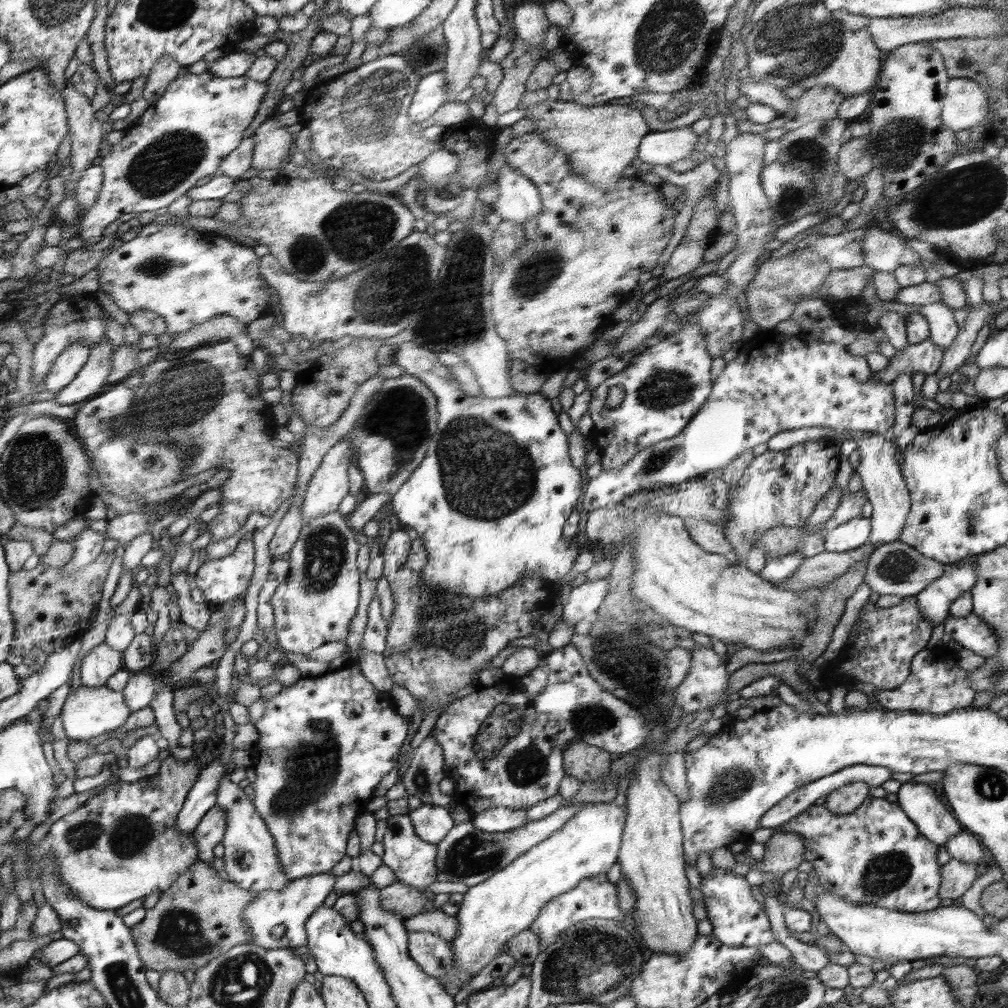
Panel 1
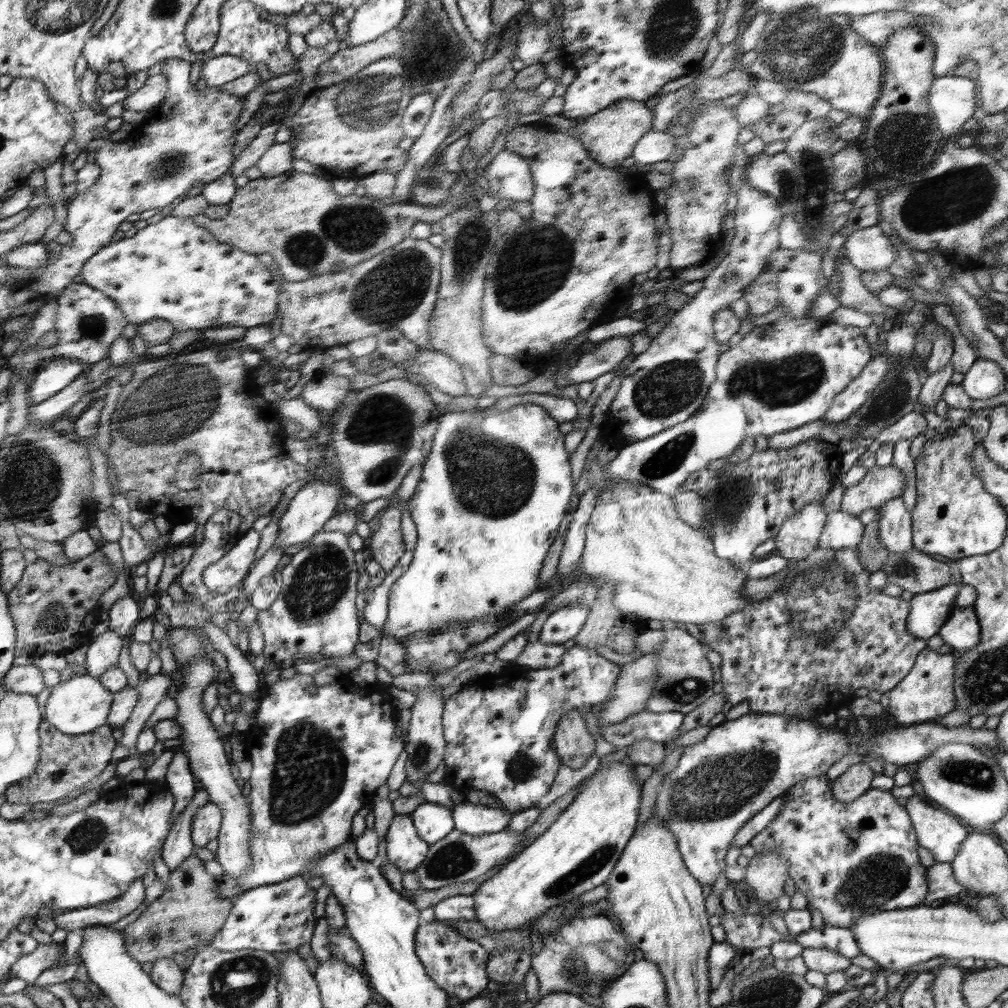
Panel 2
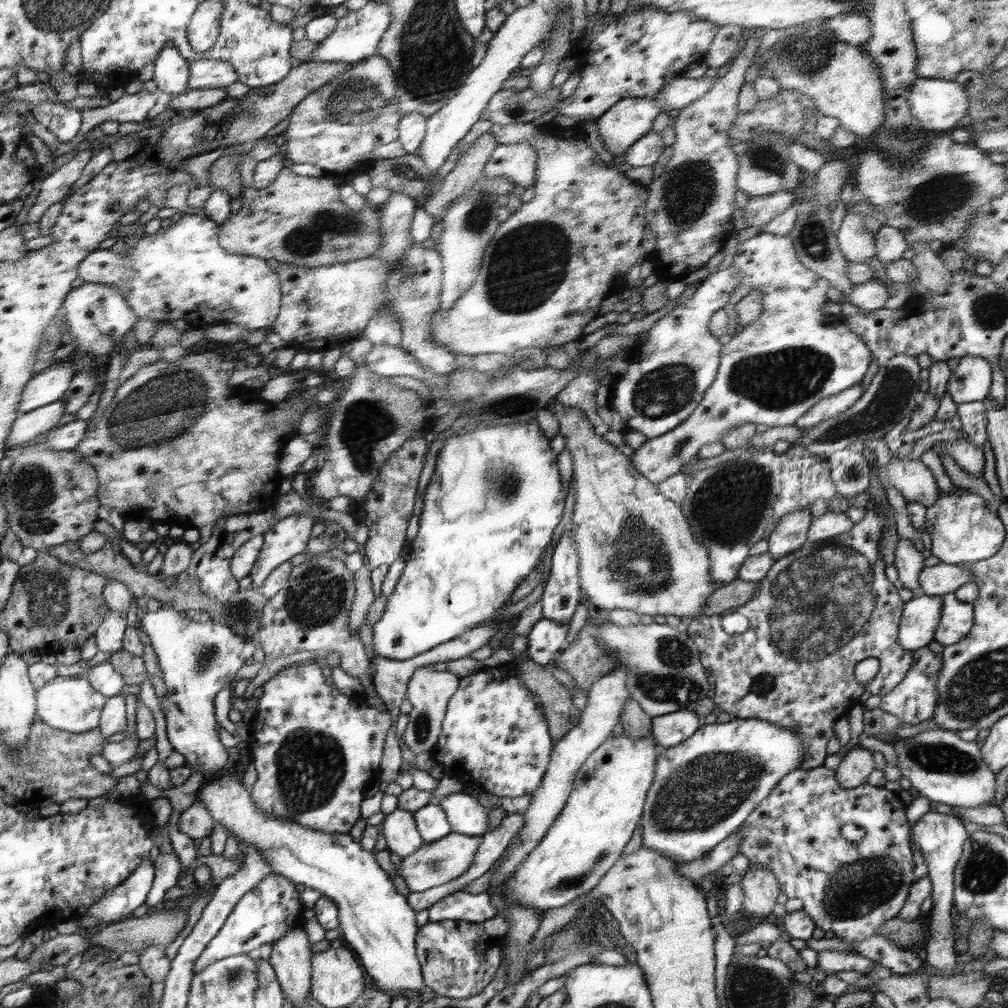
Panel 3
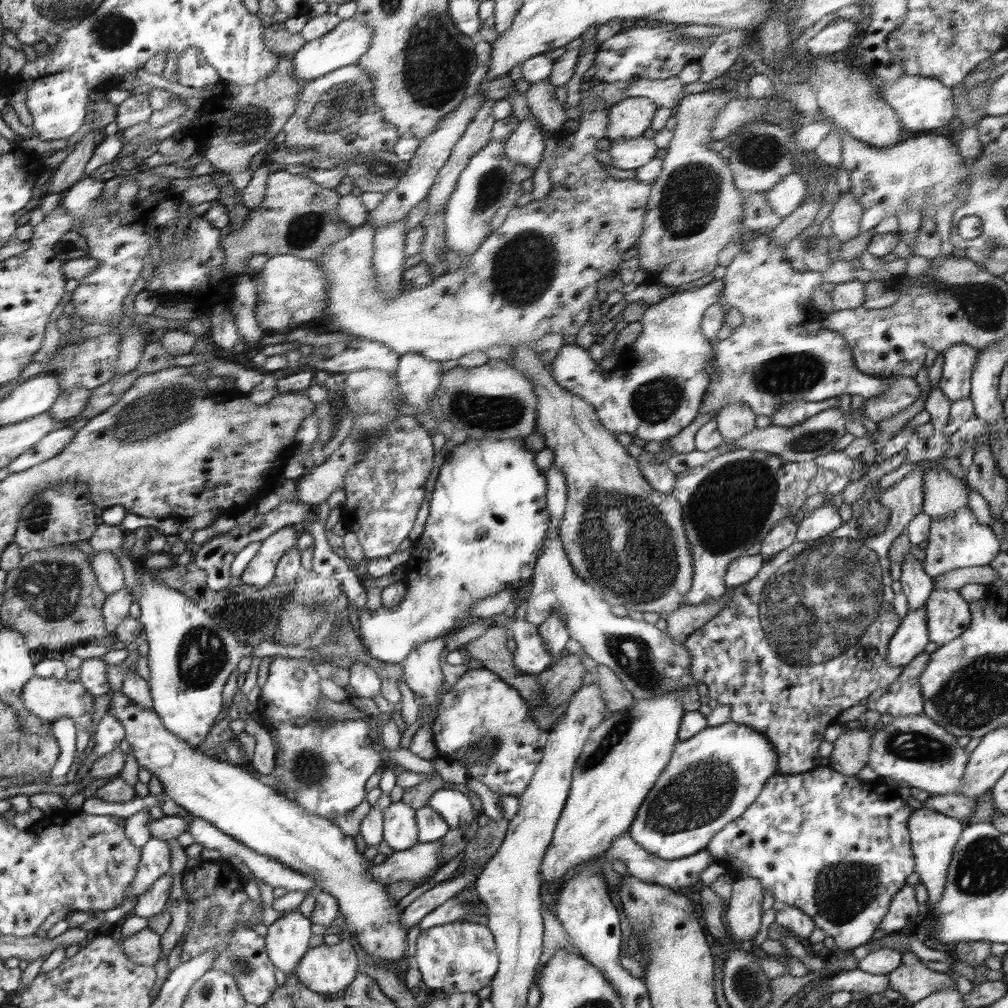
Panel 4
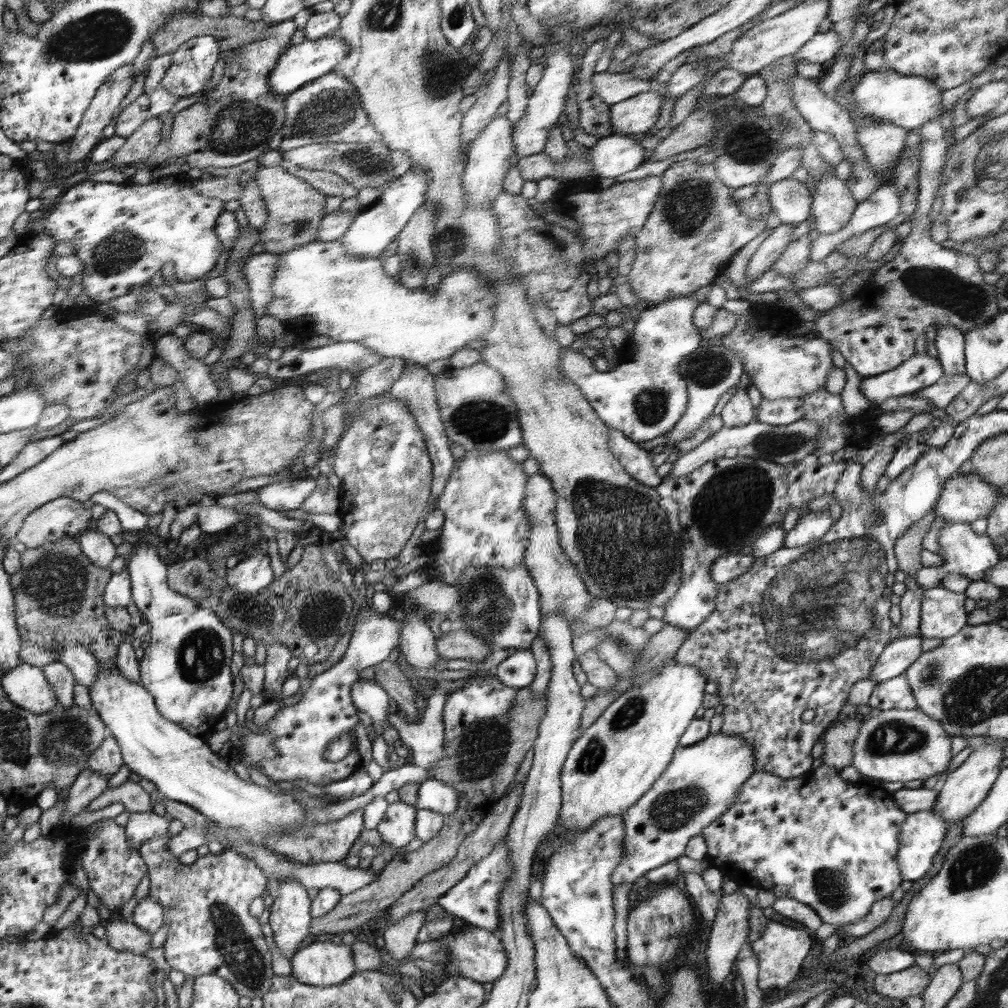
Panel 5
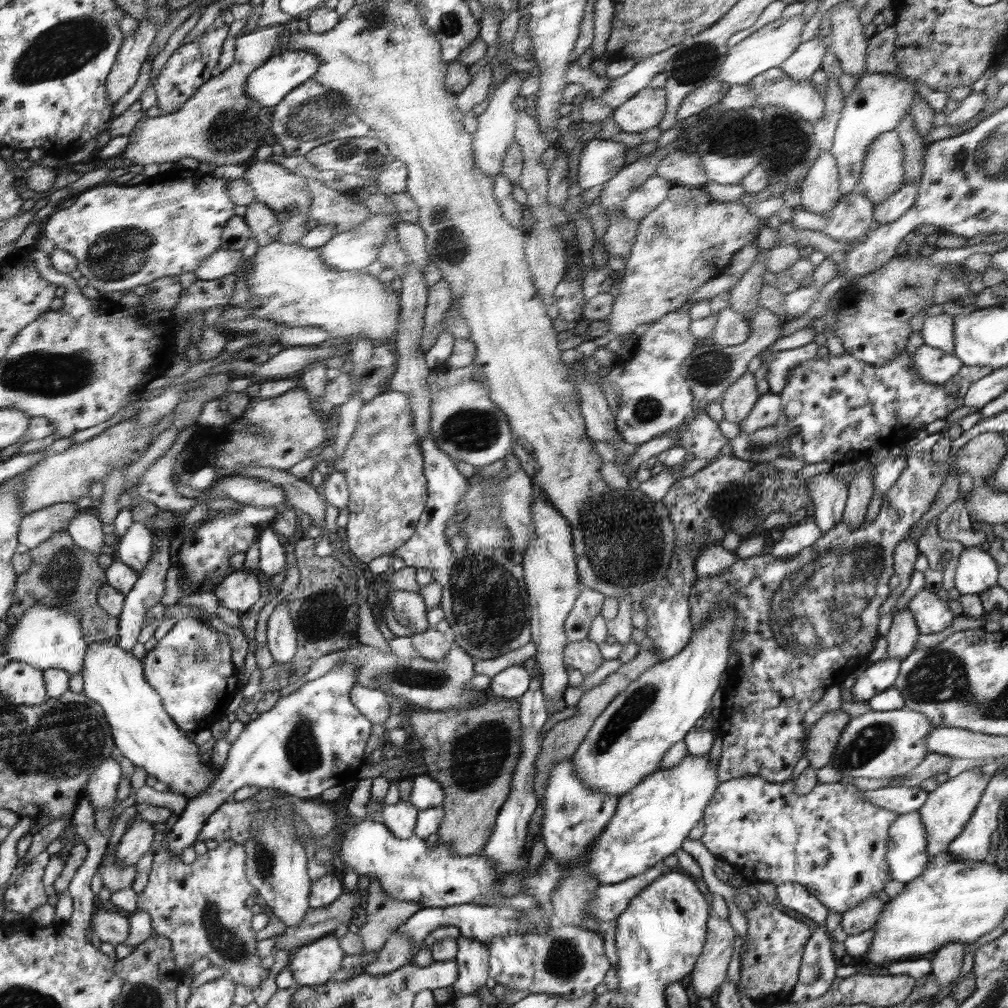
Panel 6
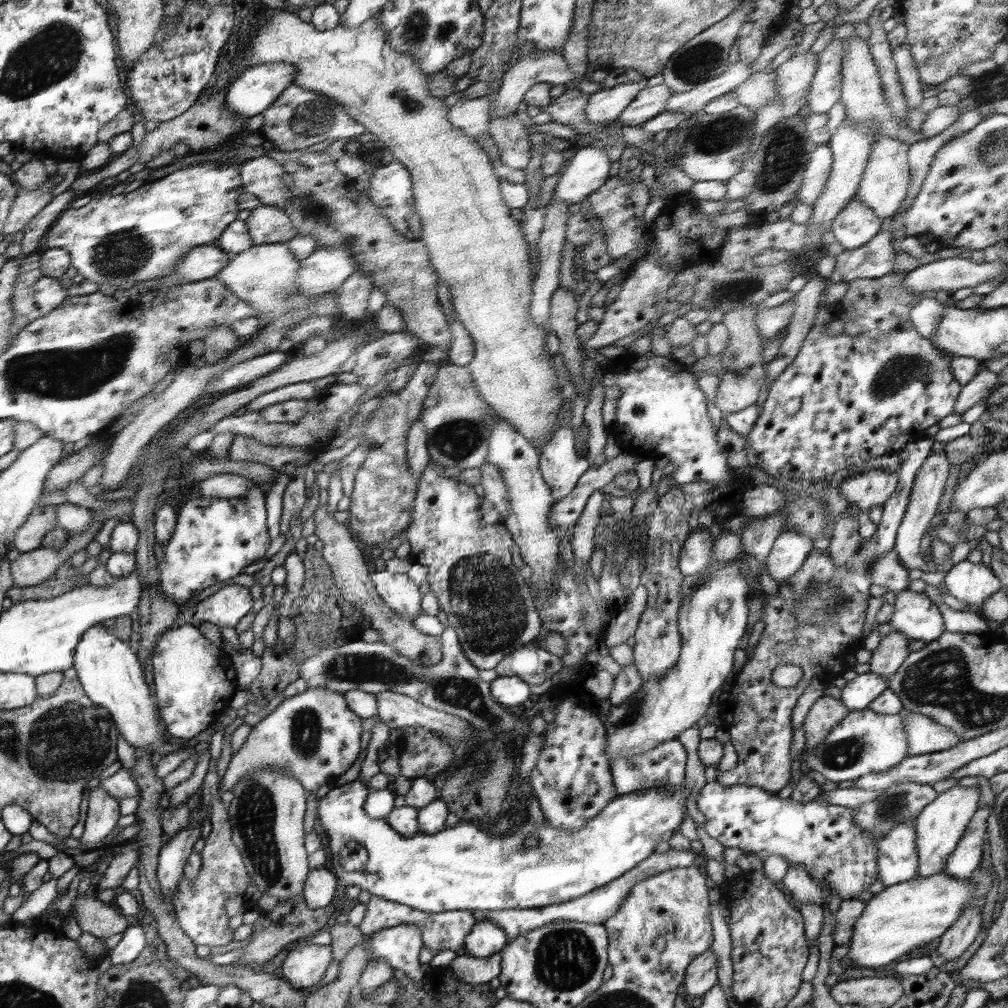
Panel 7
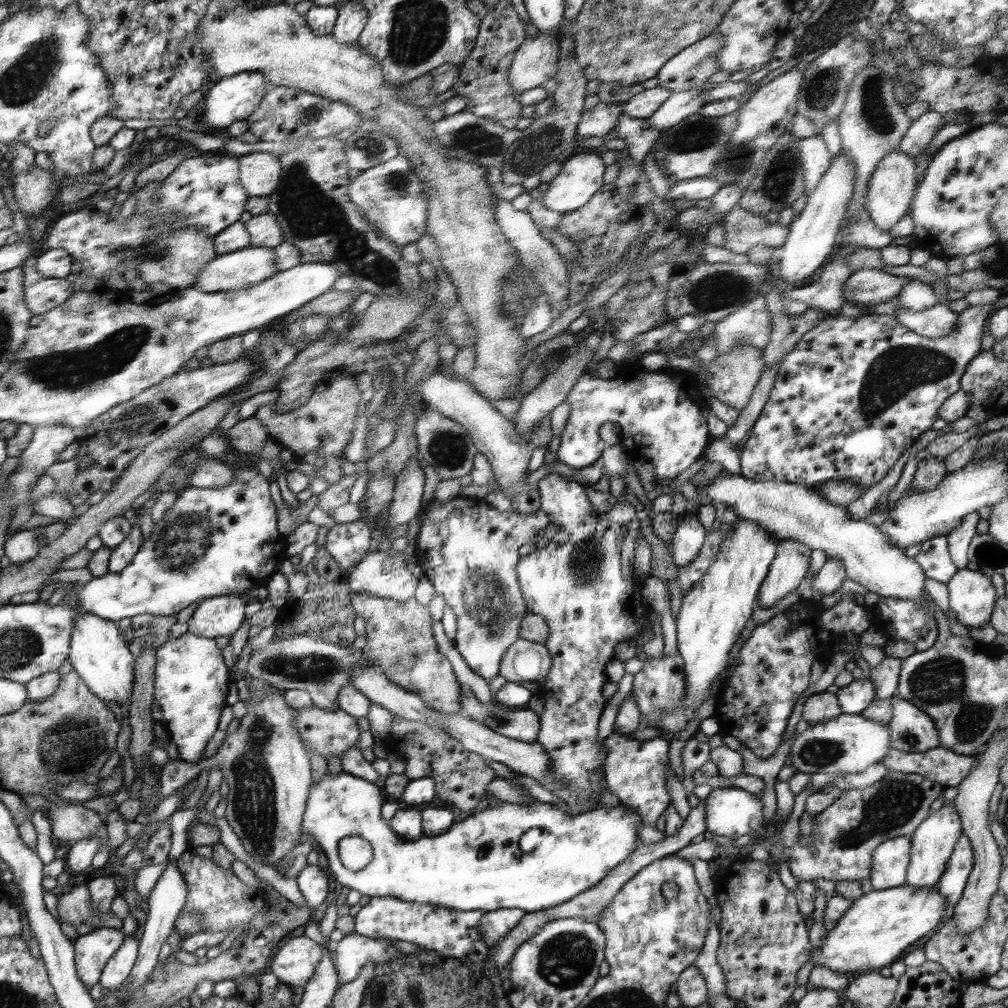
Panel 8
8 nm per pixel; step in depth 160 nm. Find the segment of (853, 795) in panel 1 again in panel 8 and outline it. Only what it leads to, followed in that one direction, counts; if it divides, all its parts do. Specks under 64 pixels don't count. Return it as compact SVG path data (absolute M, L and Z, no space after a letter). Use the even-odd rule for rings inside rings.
M827 691L814 693L804 702L802 726L816 726L821 722L832 720L842 713L835 694Z

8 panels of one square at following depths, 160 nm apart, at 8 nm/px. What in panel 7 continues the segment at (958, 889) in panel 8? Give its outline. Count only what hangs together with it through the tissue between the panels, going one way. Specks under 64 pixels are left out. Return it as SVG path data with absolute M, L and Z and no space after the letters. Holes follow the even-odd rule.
M980 807L968 823L966 830L956 848L947 858L945 871L954 878L972 877L975 870L981 866L984 852L984 836L987 834L987 818L992 807Z

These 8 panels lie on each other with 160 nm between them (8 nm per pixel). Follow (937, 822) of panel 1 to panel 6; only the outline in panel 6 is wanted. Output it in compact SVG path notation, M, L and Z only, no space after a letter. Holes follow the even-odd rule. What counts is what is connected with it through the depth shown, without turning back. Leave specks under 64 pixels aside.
M918 811L897 815L890 826L886 858L891 877L898 882L918 878L929 863L927 834Z

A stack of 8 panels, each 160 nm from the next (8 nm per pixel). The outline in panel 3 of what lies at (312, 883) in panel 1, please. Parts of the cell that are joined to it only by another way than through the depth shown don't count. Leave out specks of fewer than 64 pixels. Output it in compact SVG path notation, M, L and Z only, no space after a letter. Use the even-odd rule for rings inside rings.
M272 873L256 885L235 907L235 911L227 918L223 929L216 934L207 948L198 957L192 969L192 976L200 974L204 968L230 957L248 955L259 950L264 944L272 945L296 928L304 928L306 920L304 909L300 906L300 892L295 883L284 875Z

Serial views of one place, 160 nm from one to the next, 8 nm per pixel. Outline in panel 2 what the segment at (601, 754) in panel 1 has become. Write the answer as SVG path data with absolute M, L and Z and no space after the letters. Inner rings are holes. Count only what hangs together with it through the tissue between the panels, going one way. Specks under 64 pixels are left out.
M572 710L559 722L554 747L562 763L574 770L582 768L594 756L596 740L578 710Z

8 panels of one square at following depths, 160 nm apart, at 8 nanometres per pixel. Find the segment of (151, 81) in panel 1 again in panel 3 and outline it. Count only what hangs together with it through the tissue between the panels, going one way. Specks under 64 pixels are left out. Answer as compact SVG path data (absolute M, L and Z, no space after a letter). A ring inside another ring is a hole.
M141 91L138 94L124 93L120 99L107 106L98 108L84 108L82 113L81 129L78 130L76 138L70 142L62 142L52 155L58 156L73 151L73 149L83 140L85 134L91 131L97 124L110 120L119 122L124 129L135 128L148 116L148 112L154 108L159 93Z

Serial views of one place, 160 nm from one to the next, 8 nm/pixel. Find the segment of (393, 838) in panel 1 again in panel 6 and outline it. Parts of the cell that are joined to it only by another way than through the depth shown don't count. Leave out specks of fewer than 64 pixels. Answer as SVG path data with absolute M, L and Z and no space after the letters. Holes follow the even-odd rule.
M410 801L385 804L381 810L384 826L389 827L396 838L410 838L415 834L418 811Z

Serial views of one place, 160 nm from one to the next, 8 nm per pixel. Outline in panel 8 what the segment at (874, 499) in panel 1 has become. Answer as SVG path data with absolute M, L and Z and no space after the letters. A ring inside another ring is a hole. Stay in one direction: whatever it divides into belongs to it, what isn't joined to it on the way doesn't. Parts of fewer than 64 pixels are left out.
M884 655L882 662L870 670L870 679L876 687L876 700L890 700L897 691L899 672L901 671L901 658Z

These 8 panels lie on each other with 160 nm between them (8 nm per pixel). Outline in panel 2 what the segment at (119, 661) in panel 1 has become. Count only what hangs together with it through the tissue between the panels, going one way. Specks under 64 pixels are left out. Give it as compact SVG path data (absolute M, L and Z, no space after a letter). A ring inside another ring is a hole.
M106 628L91 641L86 653L85 670L88 676L100 679L112 667L118 666L123 637Z

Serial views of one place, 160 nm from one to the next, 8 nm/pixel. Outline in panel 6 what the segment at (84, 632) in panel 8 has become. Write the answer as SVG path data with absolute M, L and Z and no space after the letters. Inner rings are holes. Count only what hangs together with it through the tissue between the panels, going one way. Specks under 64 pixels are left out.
M108 640L91 642L83 662L83 693L100 704L111 725L115 748L132 762L140 766L147 776L154 776L163 782L168 790L188 799L204 794L215 781L217 772L200 760L200 750L193 737L182 729L167 714L159 691L147 682L142 662L130 651Z

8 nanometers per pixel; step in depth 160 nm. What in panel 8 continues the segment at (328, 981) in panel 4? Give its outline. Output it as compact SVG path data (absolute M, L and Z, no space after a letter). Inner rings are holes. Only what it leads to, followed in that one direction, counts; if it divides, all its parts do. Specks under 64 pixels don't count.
M305 935L296 936L274 954L267 971L276 975L279 983L302 990L315 977L321 961L323 959L320 946Z

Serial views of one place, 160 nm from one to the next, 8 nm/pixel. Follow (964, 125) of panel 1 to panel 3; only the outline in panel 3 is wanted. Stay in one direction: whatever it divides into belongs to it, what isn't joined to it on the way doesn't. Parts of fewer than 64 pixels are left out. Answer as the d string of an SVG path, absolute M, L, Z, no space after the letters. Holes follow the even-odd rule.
M922 77L914 81L908 102L919 124L935 134L958 128L970 103L964 86L958 82Z

